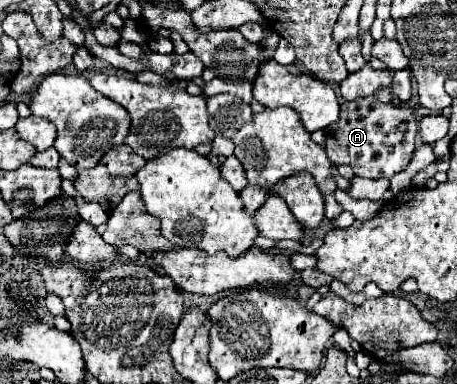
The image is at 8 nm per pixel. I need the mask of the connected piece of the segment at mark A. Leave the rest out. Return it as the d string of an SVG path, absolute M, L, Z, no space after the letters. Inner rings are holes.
M375 96L357 98L341 104L339 120L325 132L325 150L335 166L349 164L355 176L391 178L401 172L415 150L417 118L411 110L393 104L381 104Z

